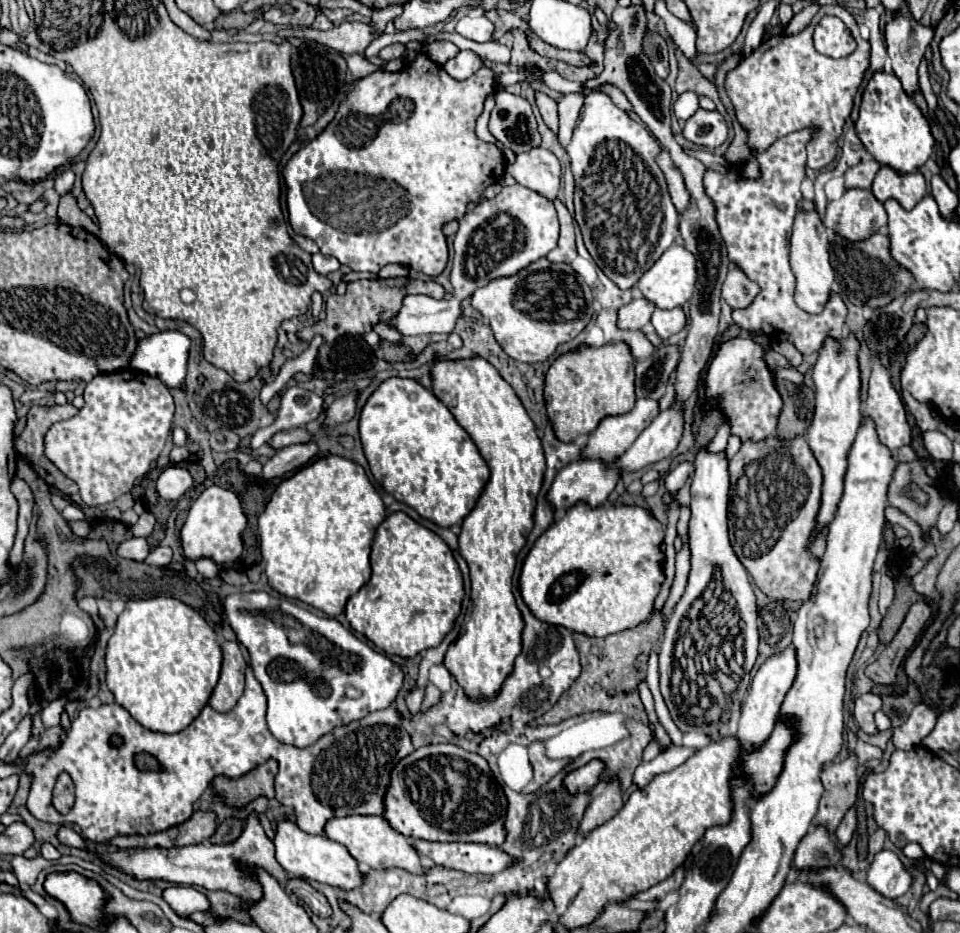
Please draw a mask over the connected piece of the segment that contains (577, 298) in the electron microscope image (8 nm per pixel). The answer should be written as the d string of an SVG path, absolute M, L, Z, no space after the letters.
M538 259L526 269L522 269L518 275L502 277L490 281L486 287L480 287L472 295L472 307L482 313L482 317L492 327L496 341L500 347L516 361L524 363L540 363L546 361L560 343L566 343L574 339L592 319L594 315L594 297L586 281L566 263L550 263L548 259Z

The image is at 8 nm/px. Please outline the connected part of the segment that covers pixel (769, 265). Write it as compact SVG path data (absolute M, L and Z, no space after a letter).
M798 131L778 139L768 151L754 151L760 161L760 179L746 179L740 167L730 167L728 173L706 171L704 187L716 205L716 219L724 237L730 261L738 263L746 275L756 281L762 291L754 303L742 311L732 311L734 323L744 331L764 333L772 343L790 341L802 355L816 353L826 335L842 335L846 305L834 293L820 315L800 311L794 303L794 273L790 269L790 235L792 223L802 199L800 185L804 181L808 139Z

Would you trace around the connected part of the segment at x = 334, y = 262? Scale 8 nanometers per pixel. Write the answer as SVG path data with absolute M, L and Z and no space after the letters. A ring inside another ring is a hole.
M316 253L316 255L312 255L312 261L314 261L314 269L316 269L320 275L328 275L328 273L340 269L338 259L334 259L334 257L330 257L330 255ZM316 259L318 259L318 265L316 265Z

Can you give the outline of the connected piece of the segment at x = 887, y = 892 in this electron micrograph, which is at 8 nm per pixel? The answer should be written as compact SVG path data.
M880 851L866 873L866 881L886 899L898 899L910 889L912 875L904 869L898 855L892 851Z

